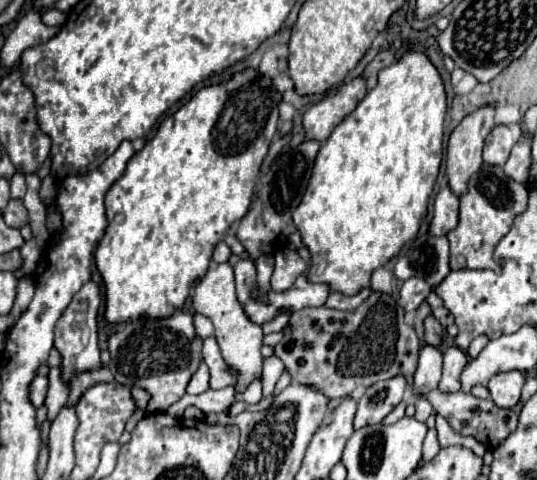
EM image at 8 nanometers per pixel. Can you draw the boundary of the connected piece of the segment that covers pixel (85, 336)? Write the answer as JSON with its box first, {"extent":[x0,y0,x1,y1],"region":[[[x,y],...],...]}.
{"extent":[55,281,101,385],"region":[[[93,281],[85,283],[75,295],[73,301],[67,305],[63,315],[55,325],[55,347],[61,353],[61,379],[69,385],[71,379],[79,373],[93,371],[101,367],[99,347],[97,347],[97,309],[101,303],[99,289]]]}

